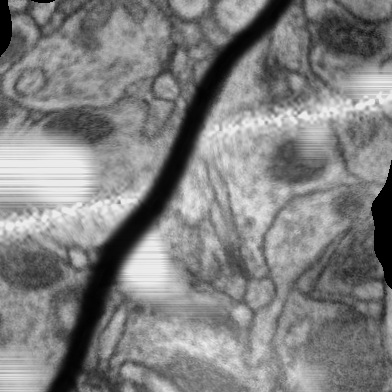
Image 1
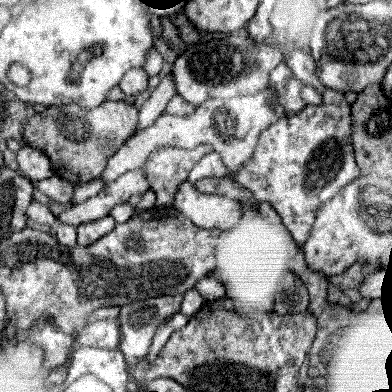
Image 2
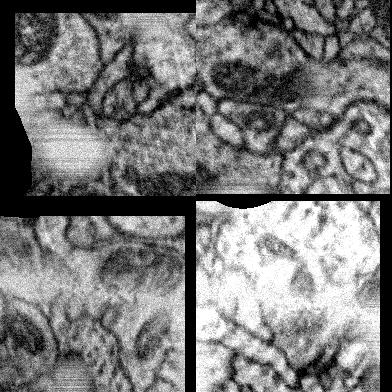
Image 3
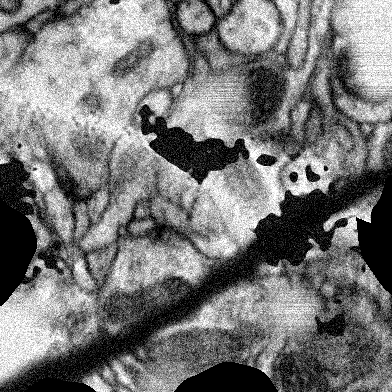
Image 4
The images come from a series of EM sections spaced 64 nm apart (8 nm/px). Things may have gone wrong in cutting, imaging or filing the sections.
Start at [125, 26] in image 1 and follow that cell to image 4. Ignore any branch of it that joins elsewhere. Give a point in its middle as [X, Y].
[89, 72]

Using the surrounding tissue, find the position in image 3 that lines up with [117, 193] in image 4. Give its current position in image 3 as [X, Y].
[270, 374]

